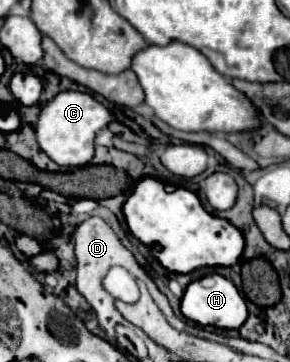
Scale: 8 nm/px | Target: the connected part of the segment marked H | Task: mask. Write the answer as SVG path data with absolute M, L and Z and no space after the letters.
M209 274L199 280L193 280L181 296L181 314L201 326L217 328L239 328L247 320L247 304L239 294L235 284L219 274Z

